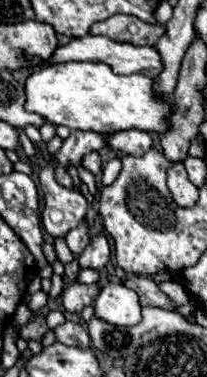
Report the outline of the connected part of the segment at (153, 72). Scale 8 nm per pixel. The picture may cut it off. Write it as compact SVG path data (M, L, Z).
M94 35L78 37L78 39L70 41L68 45L58 47L54 51L52 63L68 63L68 61L102 61L102 63L108 63L116 73L122 73L122 75L142 73L142 75L148 75L152 79L156 79L162 71L162 57L160 57L156 47L134 47L134 45L110 41L108 37L98 37L98 35L96 37Z

